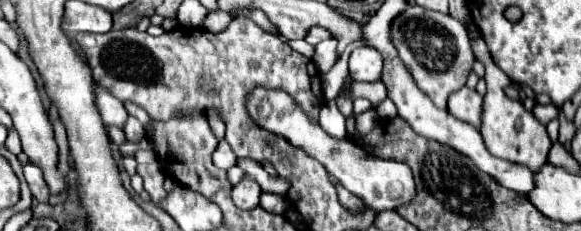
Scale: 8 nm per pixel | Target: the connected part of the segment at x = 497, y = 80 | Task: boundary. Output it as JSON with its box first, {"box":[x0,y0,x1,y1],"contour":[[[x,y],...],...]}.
{"box":[472,37,552,171],"contour":[[[482,37],[472,39],[472,51],[476,59],[484,65],[486,75],[484,79],[487,85],[486,95],[484,95],[484,115],[482,115],[482,127],[480,133],[484,137],[486,147],[490,149],[492,155],[500,159],[508,159],[520,165],[526,165],[530,171],[540,171],[542,165],[546,163],[548,151],[552,147],[552,141],[546,133],[546,127],[530,113],[524,109],[520,100],[513,100],[506,96],[504,92],[505,82],[511,82],[510,78],[492,61],[492,55],[484,43]]]}

